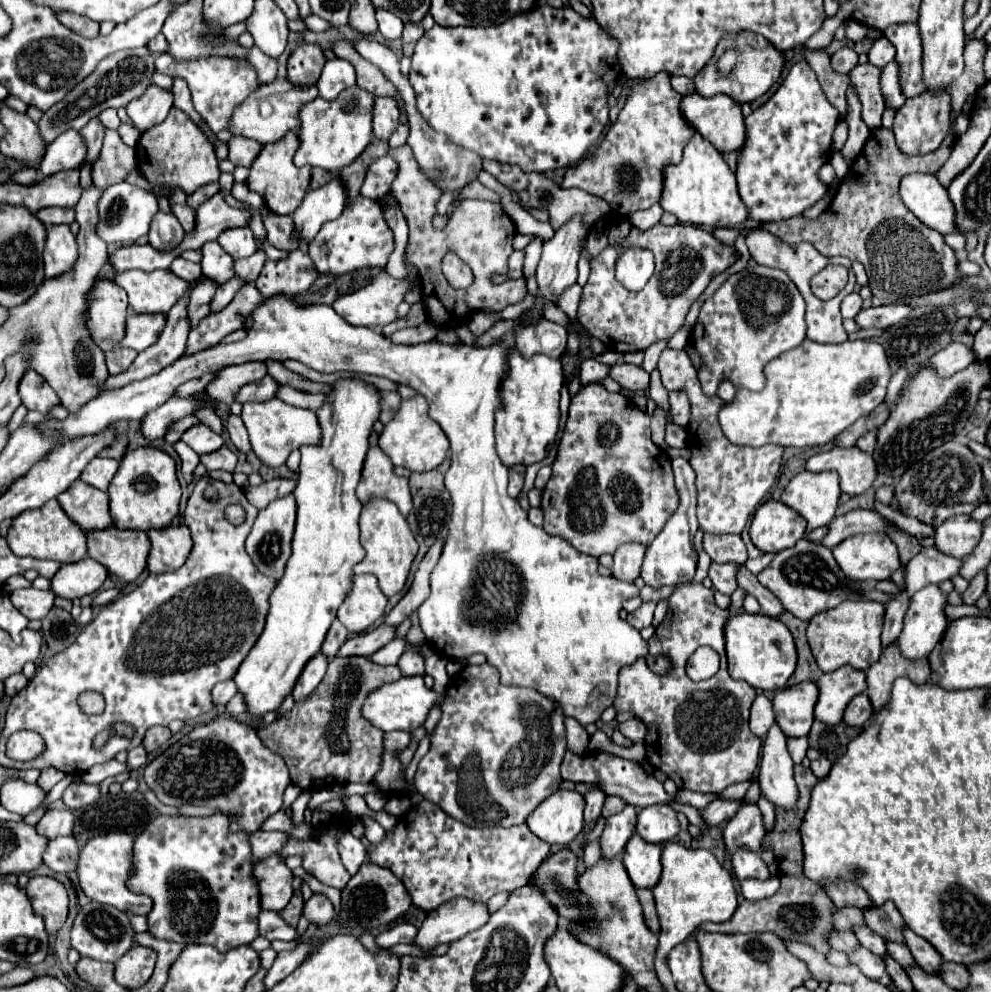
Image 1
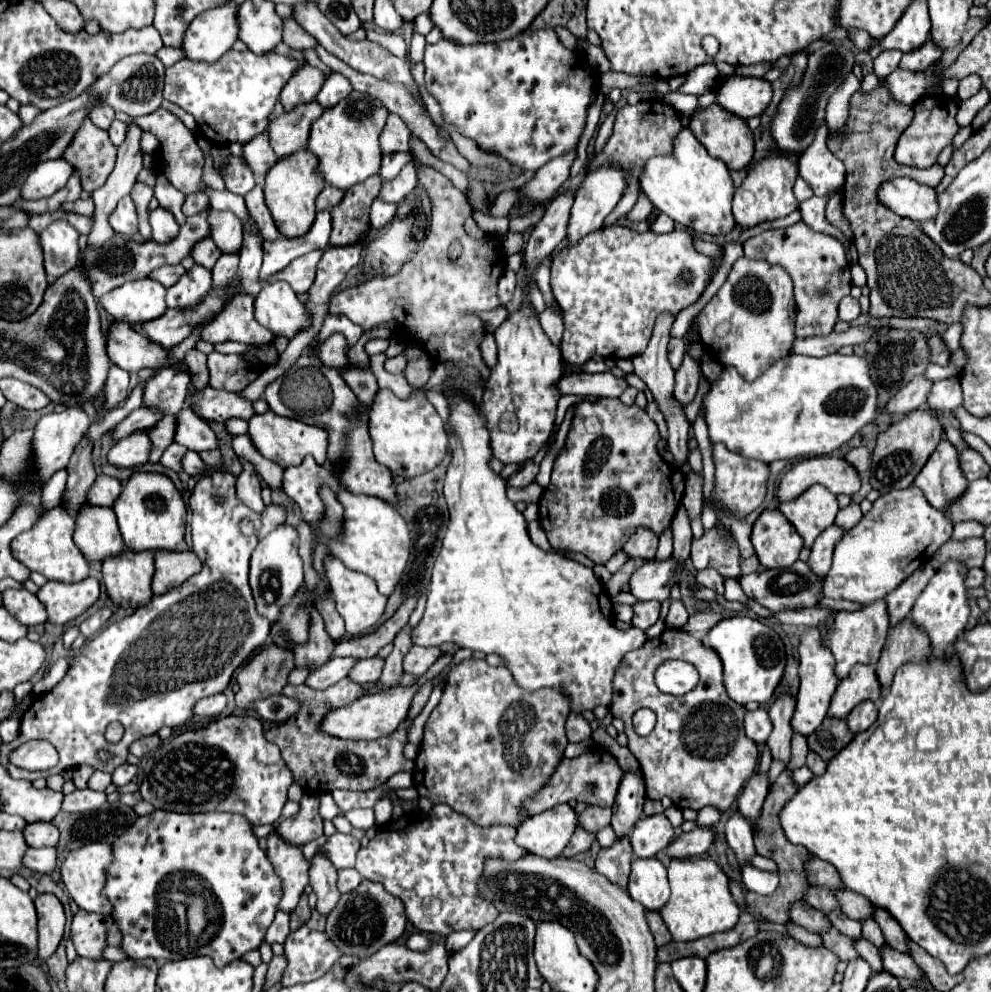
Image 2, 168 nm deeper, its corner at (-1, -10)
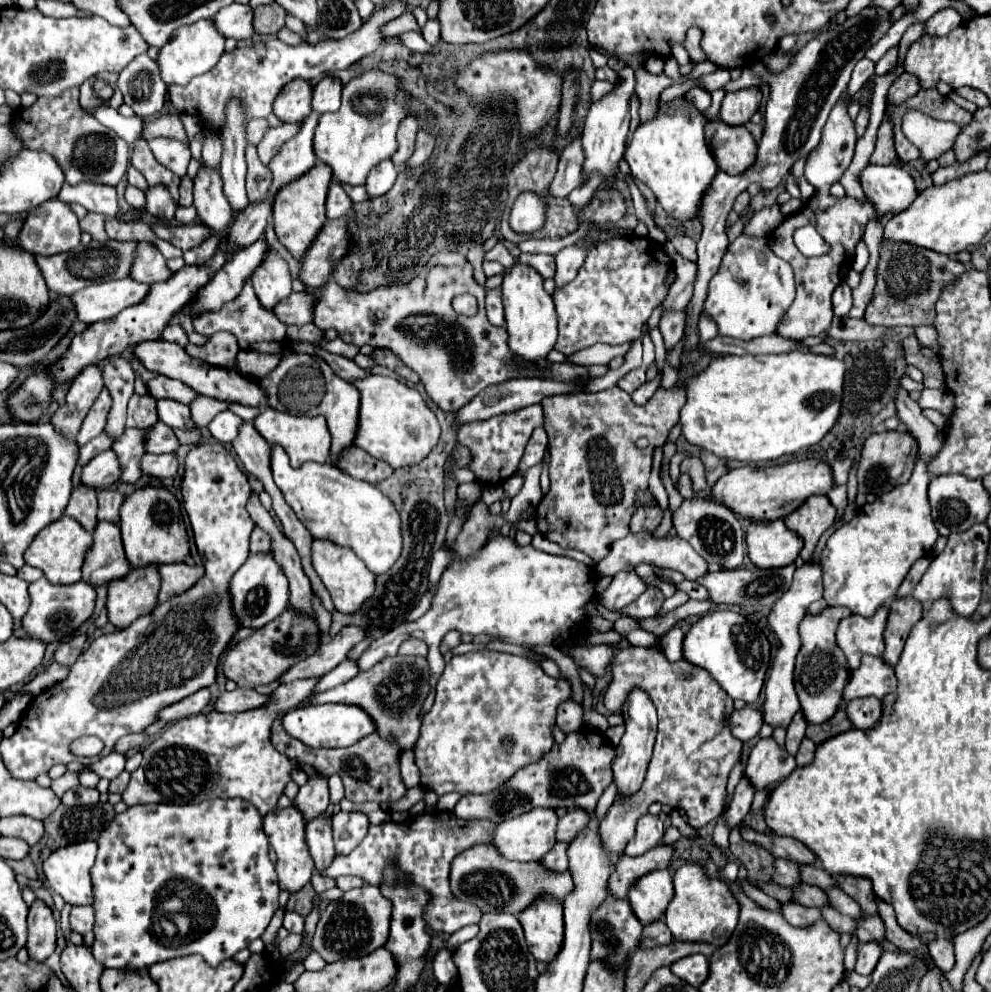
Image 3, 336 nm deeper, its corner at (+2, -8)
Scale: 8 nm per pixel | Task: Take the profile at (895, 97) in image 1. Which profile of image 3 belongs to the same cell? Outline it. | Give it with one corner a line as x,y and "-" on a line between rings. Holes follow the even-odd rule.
945,7
925,21
925,35
943,37
945,33
959,27
959,11
955,7

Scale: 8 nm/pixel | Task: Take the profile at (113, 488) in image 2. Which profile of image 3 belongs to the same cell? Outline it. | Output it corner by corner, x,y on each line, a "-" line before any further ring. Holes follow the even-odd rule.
101,491
97,495
99,499
99,521
109,521
109,523
117,523
119,521
119,509
123,503
123,495
117,491

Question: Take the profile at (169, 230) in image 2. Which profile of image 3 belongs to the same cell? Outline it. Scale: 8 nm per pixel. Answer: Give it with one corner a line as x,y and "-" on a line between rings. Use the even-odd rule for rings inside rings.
149,185
149,189
145,191
145,209
147,213
151,213
155,219
161,221
171,221
175,217
175,209
177,203
173,201
167,185

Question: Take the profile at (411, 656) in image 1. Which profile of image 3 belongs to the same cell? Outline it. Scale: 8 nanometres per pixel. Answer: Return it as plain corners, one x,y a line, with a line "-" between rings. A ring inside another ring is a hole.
405,639
399,645
401,655
427,655
427,645
421,639

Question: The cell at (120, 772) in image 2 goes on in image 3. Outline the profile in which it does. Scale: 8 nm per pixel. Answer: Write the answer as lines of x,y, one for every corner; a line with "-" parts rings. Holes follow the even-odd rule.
109,753
105,757
101,757
97,763
89,765
89,769
93,773
97,773
99,777
107,777
107,779
115,779
123,769
125,769
125,755
119,753

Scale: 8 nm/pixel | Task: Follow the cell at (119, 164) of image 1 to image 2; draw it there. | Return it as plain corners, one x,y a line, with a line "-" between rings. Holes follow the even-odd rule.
86,119
84,125
78,129
78,133
76,133
74,141
70,143
70,147
64,151
64,159
70,161
74,165
74,169
80,171
80,175
82,175
82,189
92,193
94,189
102,187
106,183
108,175
112,173
114,163
116,163
116,147
108,139
106,131
98,129
90,119

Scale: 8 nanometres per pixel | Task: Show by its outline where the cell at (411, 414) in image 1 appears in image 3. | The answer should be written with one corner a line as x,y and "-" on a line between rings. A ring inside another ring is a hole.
367,375
351,381
361,393
361,409
357,421
357,433
353,443
373,457
387,461
393,469
417,465
439,441
439,423
435,413
425,405
417,389
407,387
399,379
383,375

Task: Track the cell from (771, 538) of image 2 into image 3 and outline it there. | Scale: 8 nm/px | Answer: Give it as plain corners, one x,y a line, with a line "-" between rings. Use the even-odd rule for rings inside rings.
781,519
751,523
747,529
749,559
759,569
777,569
793,563
801,553
801,537
789,531

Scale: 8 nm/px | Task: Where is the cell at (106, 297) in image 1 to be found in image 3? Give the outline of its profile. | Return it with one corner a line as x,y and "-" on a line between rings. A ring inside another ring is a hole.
163,339
145,341
145,343
139,343
135,347
135,355
147,369
151,369
155,373
161,373
161,375
167,375
171,379
179,379
185,385
189,385
193,391
197,391
199,395
213,397
213,399
219,399
219,401
227,401
227,403
241,403
241,405
249,405
249,407
259,407
259,409
267,407
265,391
259,387
257,381
247,379
247,377
239,375
237,371
205,365
203,361
197,361
197,359
189,357
185,353
185,349
181,349
179,345
167,343

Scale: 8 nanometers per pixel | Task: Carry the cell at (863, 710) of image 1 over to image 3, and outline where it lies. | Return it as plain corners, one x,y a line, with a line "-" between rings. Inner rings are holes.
865,697
865,699
853,699
845,707
853,727
857,729
869,729
875,725
881,717
881,701
875,697

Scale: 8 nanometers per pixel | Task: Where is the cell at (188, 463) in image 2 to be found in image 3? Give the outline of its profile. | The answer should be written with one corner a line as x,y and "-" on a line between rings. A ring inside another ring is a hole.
173,453
167,455
149,455
141,457
141,473
149,477
175,477
177,473
177,459

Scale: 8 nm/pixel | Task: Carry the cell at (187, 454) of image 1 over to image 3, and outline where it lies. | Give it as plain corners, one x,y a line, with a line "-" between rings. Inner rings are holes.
157,421
157,425
147,429
147,435
145,435
147,453
173,453
177,447
179,447
179,441
173,429
169,429
167,425
161,425
161,421

